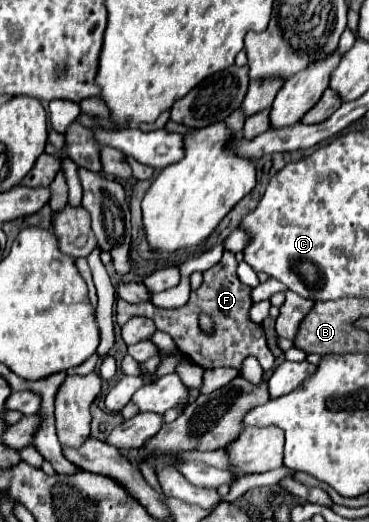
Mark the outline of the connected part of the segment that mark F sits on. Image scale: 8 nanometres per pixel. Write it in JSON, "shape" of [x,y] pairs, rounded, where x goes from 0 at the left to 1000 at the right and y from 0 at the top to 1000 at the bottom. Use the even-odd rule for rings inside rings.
{"shape":[[[607,485],[602,500],[591,508],[580,508],[575,515],[564,515],[553,523],[553,538],[547,546],[515,561],[515,573],[499,588],[482,592],[428,592],[412,580],[341,580],[331,573],[314,577],[314,615],[320,623],[336,623],[347,611],[358,607],[401,607],[417,619],[428,619],[428,634],[455,638],[477,665],[531,699],[564,707],[564,703],[634,703],[634,707],[656,707],[656,695],[667,684],[694,684],[705,703],[715,711],[743,703],[743,680],[732,676],[726,661],[721,661],[721,646],[705,623],[688,623],[672,611],[672,596],[683,588],[678,577],[678,550],[656,546],[645,538],[640,527],[640,496],[634,485]],[[558,596],[585,623],[585,634],[575,642],[553,642],[537,626],[537,603]]]}

